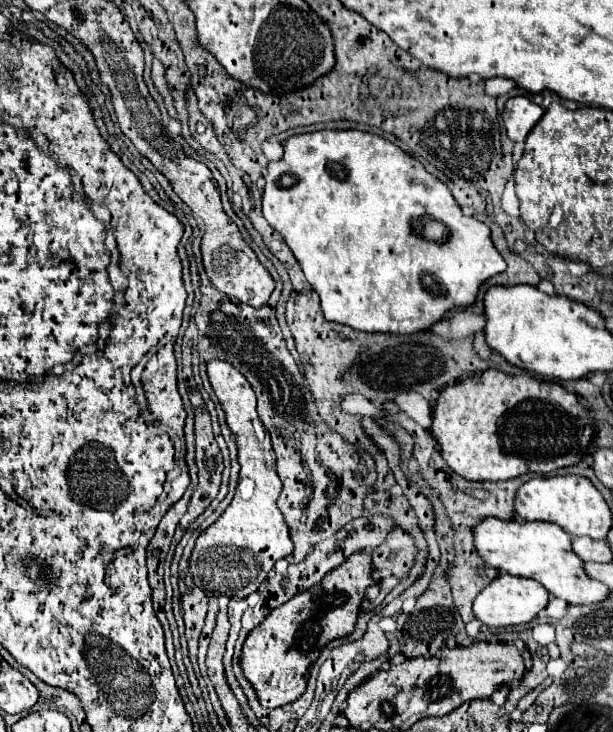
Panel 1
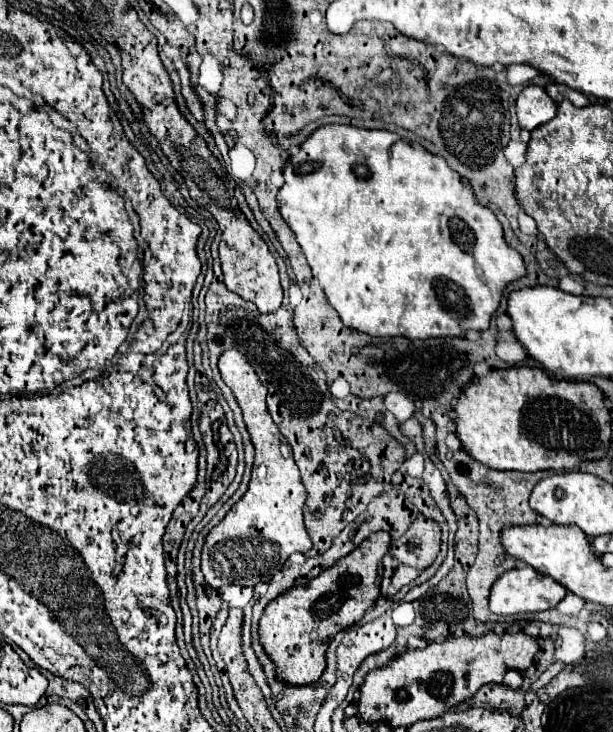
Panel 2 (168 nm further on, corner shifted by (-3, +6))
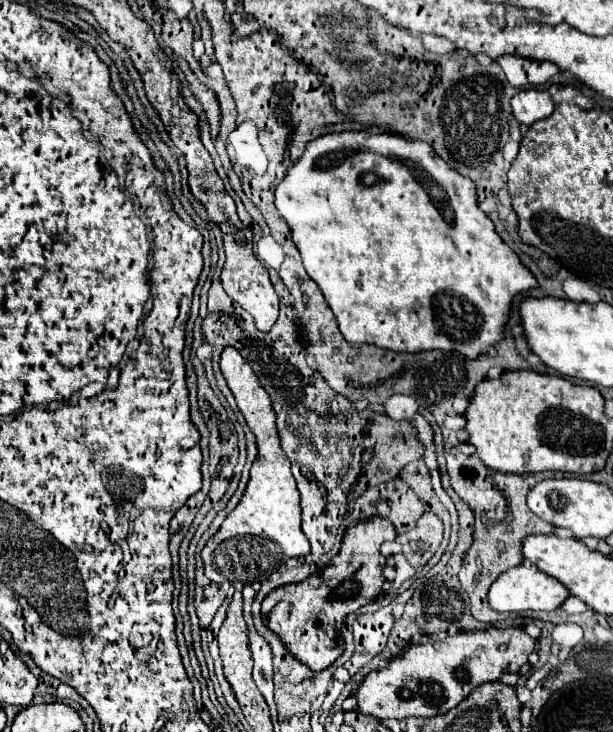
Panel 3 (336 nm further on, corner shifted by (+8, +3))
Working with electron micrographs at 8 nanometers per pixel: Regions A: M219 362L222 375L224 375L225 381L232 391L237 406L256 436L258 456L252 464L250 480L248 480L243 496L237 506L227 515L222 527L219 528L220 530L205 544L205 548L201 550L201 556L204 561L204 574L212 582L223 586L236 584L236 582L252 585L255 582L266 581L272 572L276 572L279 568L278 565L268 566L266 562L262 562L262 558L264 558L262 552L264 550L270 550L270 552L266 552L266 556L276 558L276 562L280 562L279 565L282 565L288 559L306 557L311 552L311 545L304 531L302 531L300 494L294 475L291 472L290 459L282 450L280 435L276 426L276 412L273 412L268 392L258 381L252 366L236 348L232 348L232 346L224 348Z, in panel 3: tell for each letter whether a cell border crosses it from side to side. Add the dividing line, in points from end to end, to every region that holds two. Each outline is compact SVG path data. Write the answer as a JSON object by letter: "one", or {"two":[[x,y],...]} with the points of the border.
{"A":"one"}

